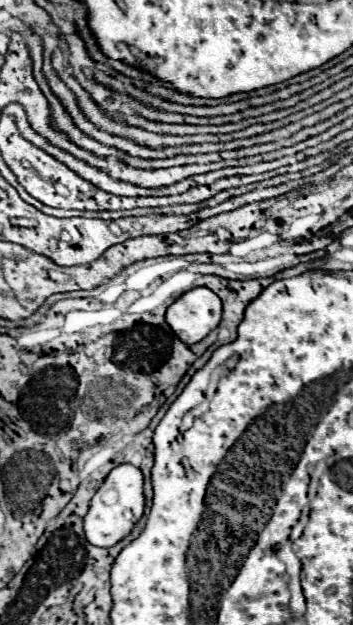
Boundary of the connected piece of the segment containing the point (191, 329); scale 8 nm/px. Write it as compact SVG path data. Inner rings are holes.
M193 288L167 310L167 324L185 344L197 344L221 320L221 300L209 288Z

